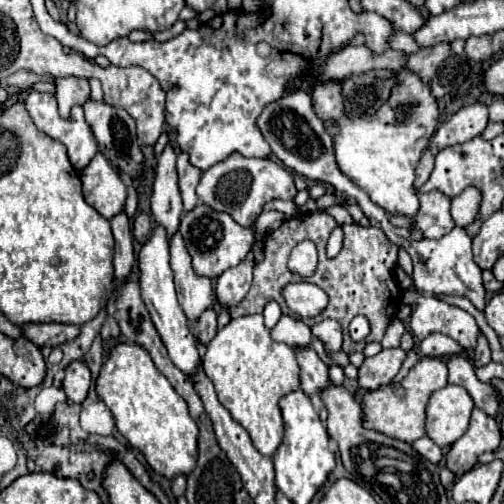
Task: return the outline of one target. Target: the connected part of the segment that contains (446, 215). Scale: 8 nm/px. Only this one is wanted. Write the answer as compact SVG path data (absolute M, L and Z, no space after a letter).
M436 189L420 195L420 211L416 215L416 225L422 229L424 237L436 239L454 229L450 203L452 199Z

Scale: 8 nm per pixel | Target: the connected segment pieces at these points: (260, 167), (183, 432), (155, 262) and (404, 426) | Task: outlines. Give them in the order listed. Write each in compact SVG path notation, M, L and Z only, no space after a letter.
M240 153L228 155L224 161L212 165L204 171L198 183L198 197L202 203L216 211L226 211L234 217L236 223L250 227L254 225L256 217L262 213L262 207L272 199L292 199L296 195L294 175L274 163L272 159L248 159Z
M118 343L112 347L96 379L96 393L98 399L112 411L116 429L144 453L154 471L172 479L178 473L188 475L194 469L198 427L188 413L186 401L156 369L144 347L136 343Z
M156 223L154 229L152 229L152 235L150 239L142 245L140 253L138 253L138 269L140 269L140 289L142 289L142 299L150 311L150 317L154 321L154 327L156 331L160 333L162 337L162 343L166 345L168 349L168 355L170 359L174 361L174 365L186 373L186 375L192 375L200 363L200 355L196 351L196 345L194 345L194 337L188 329L188 319L184 315L184 311L180 309L180 303L178 303L178 297L176 297L176 289L174 289L174 277L172 277L172 269L168 265L168 235L166 235L166 229Z
M424 357L420 359L408 375L400 383L388 383L374 391L368 391L362 397L362 425L366 429L374 429L388 437L412 443L424 437L424 421L426 421L426 401L436 391L448 383L448 367L442 359Z

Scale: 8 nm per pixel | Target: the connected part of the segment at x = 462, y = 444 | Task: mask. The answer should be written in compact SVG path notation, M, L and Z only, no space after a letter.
M474 407L472 417L470 417L470 427L468 431L450 445L448 453L444 455L446 467L456 475L464 475L470 471L476 463L478 457L486 451L496 451L502 441L498 421L478 407Z

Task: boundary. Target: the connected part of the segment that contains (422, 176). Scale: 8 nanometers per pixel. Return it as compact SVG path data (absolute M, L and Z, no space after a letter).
M426 147L424 153L422 153L422 159L420 159L420 163L418 163L418 169L416 169L416 181L414 181L414 187L416 187L416 189L420 189L420 187L428 181L432 169L434 169L434 155L432 155L430 149Z

